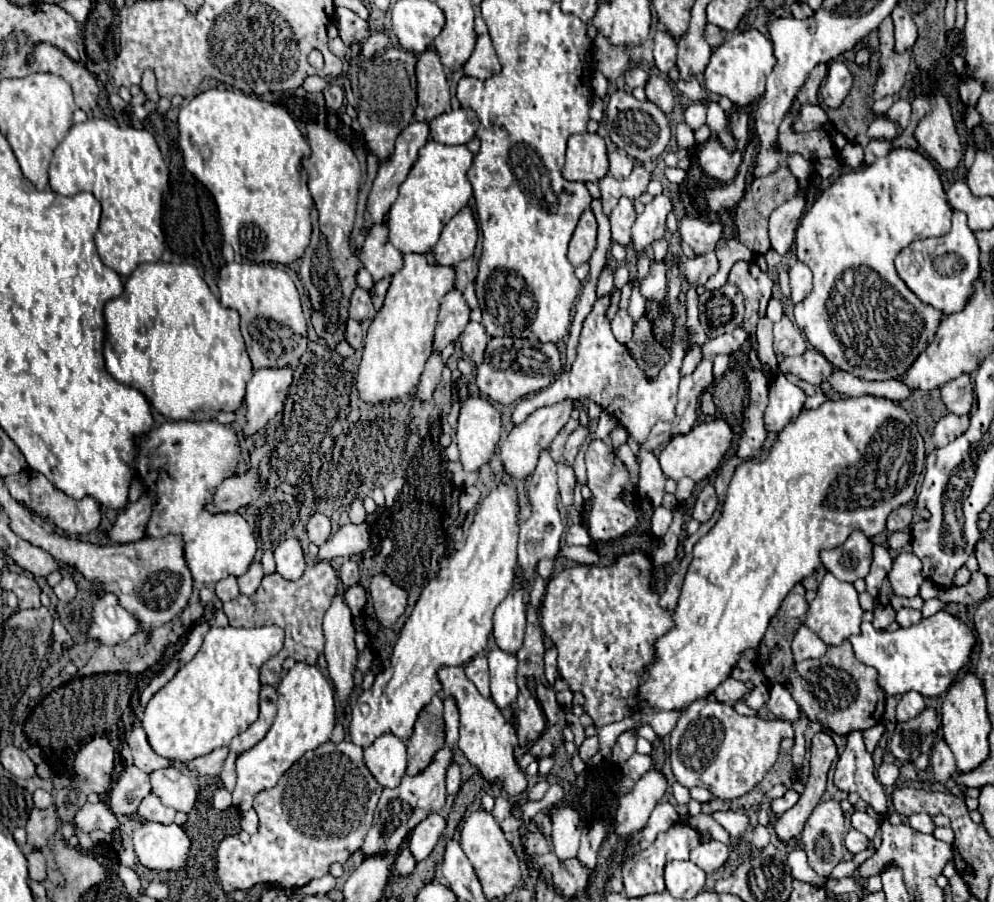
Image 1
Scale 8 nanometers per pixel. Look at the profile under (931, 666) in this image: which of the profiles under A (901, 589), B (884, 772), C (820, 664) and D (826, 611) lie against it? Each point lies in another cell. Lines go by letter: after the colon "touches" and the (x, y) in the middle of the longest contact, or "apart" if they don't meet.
A: apart
B: apart
C: touches (869, 665)
D: touches (856, 634)

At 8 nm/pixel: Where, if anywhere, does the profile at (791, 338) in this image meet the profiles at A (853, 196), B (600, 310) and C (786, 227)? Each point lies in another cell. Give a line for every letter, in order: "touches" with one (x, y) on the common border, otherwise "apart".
A: touches (801, 332)
B: apart
C: apart

